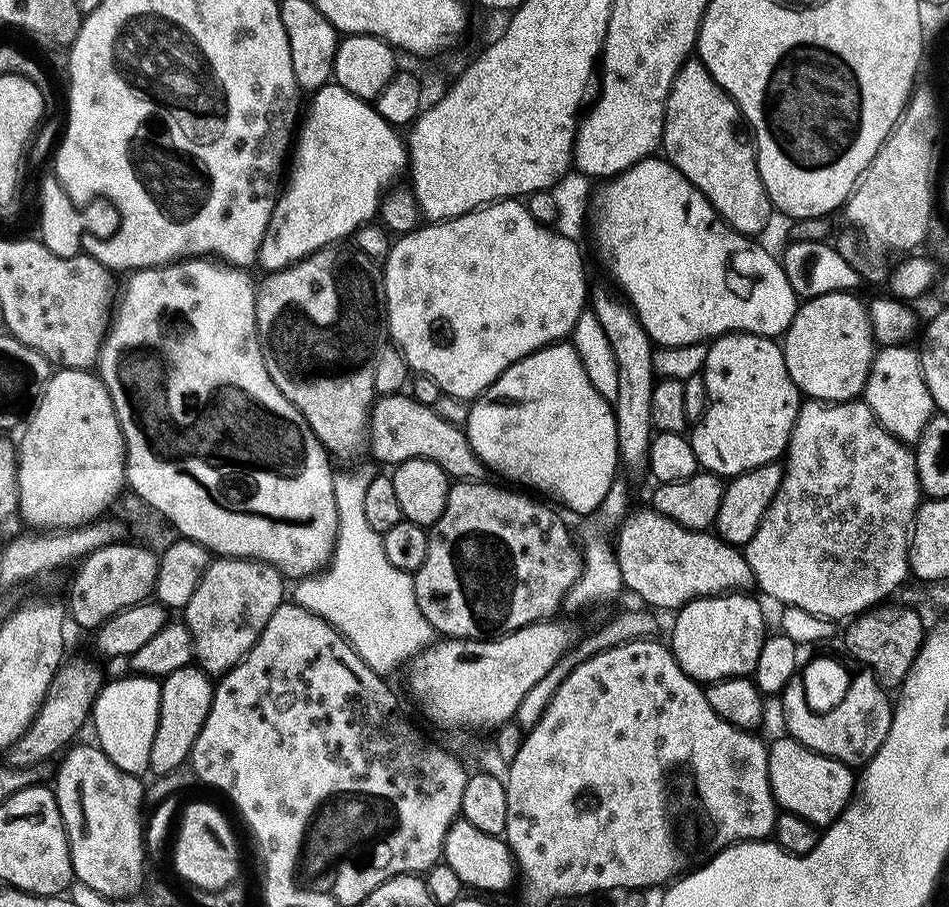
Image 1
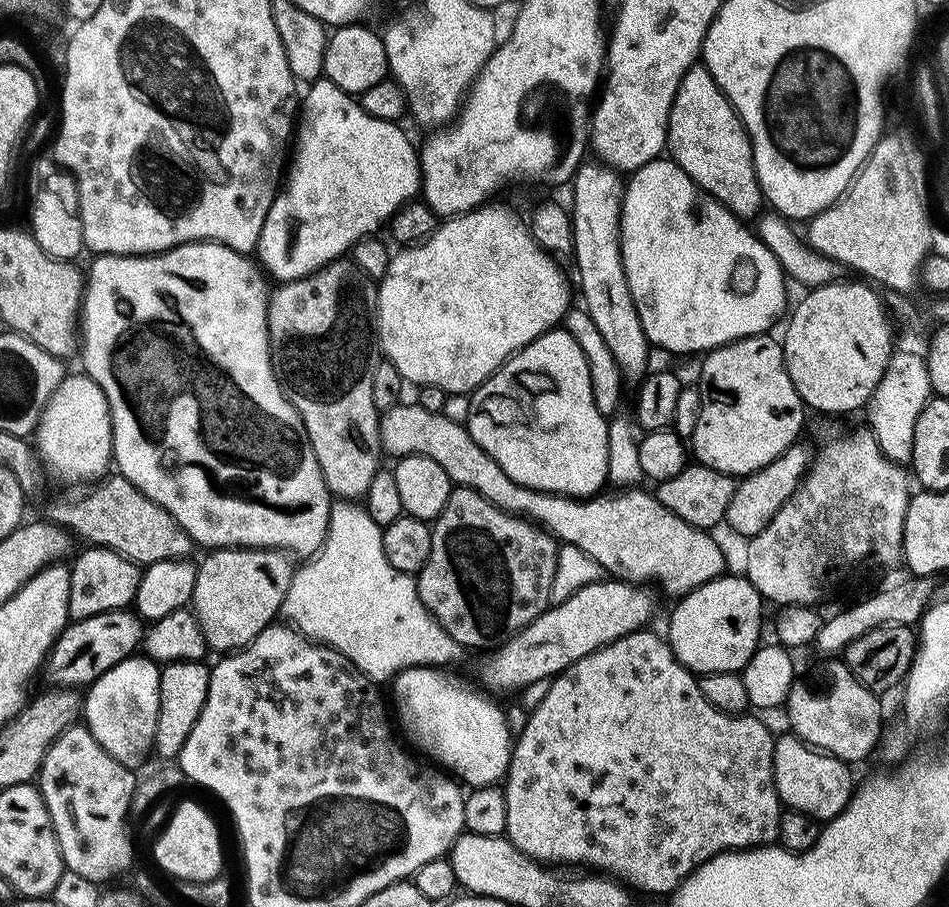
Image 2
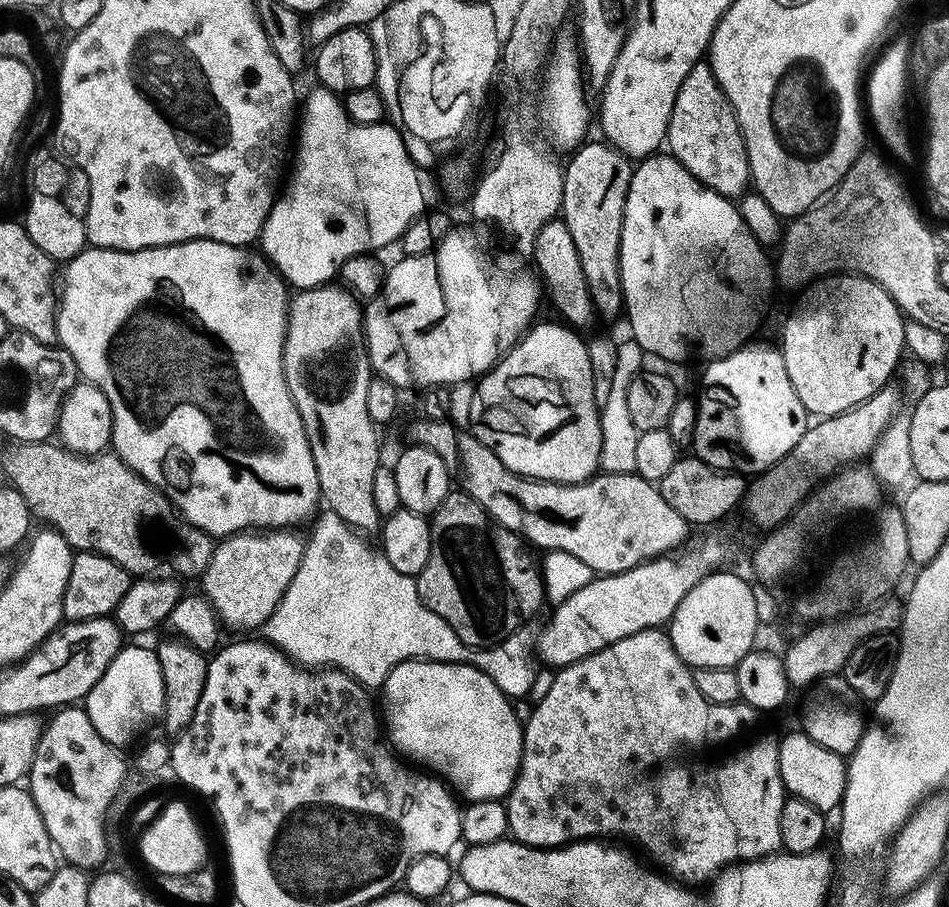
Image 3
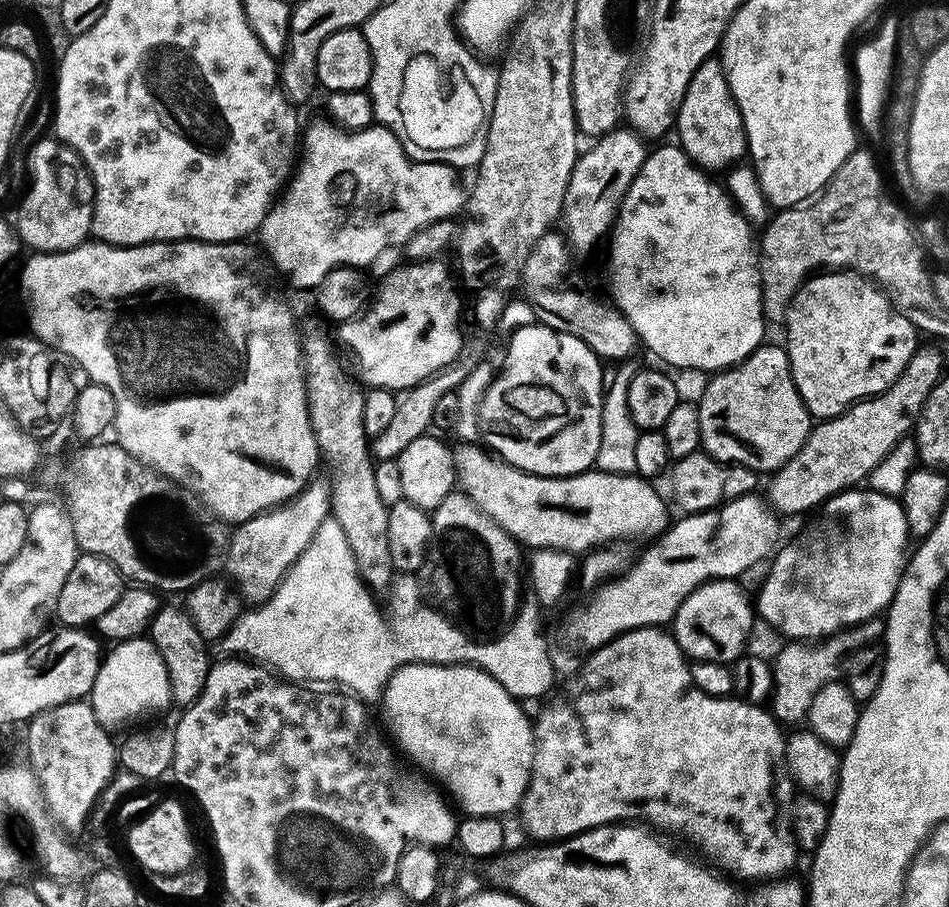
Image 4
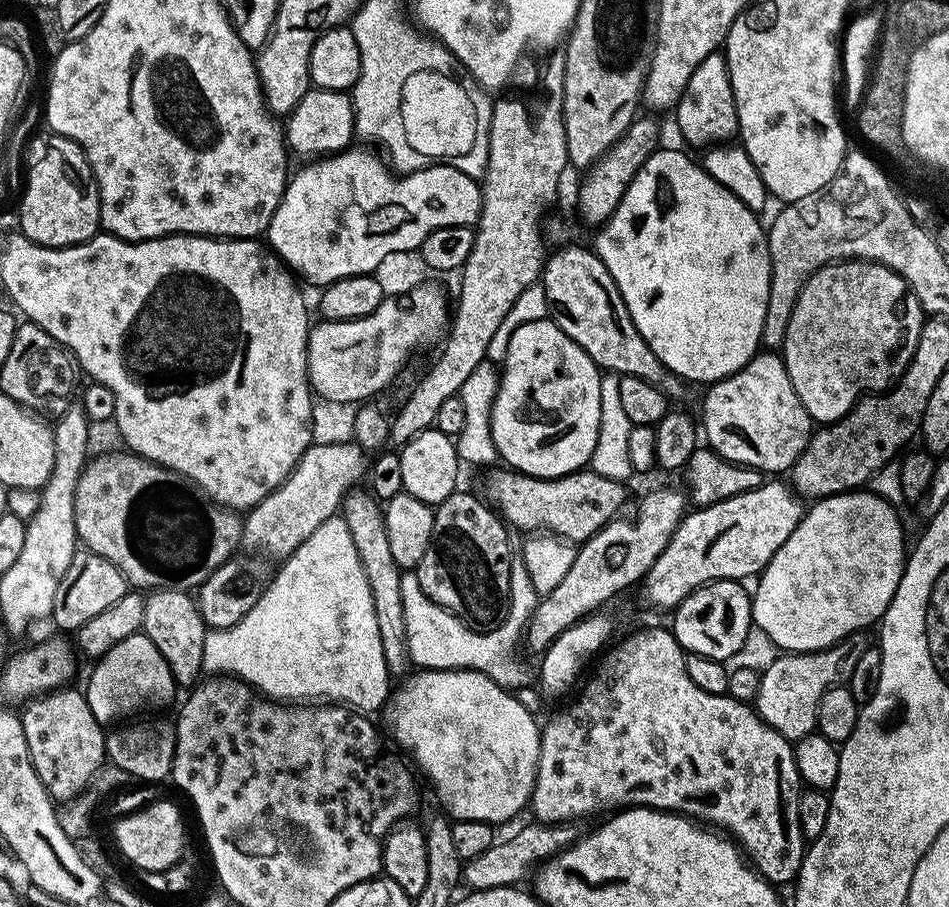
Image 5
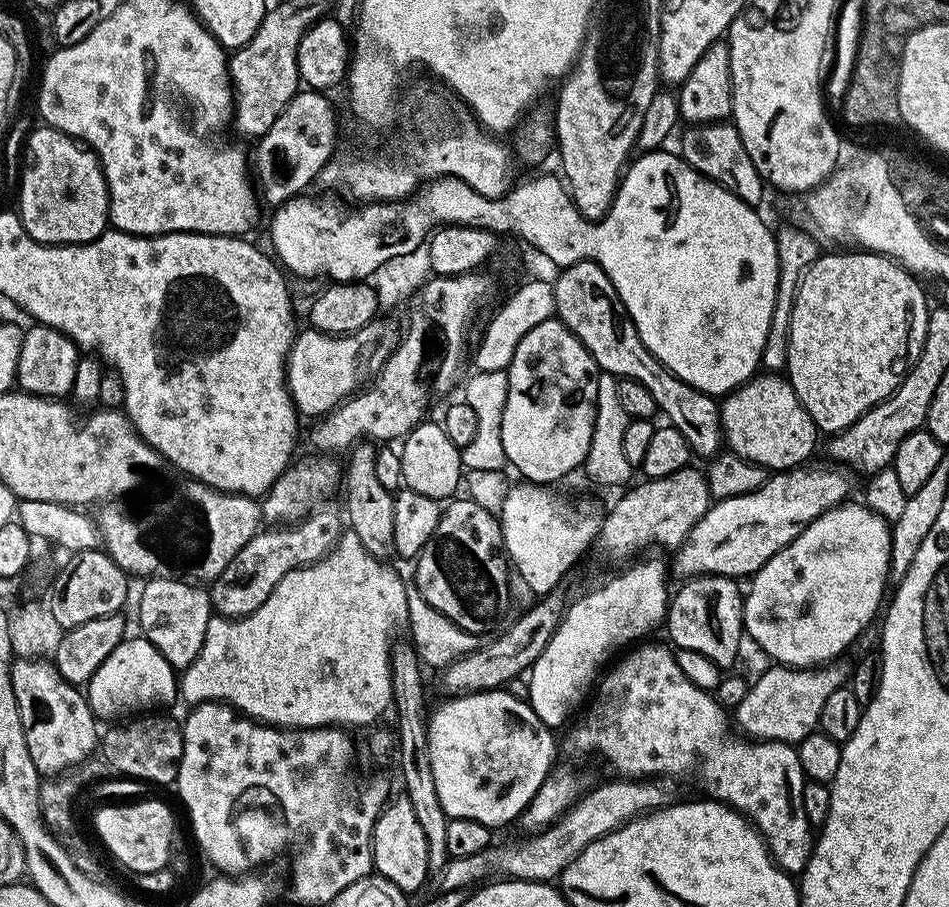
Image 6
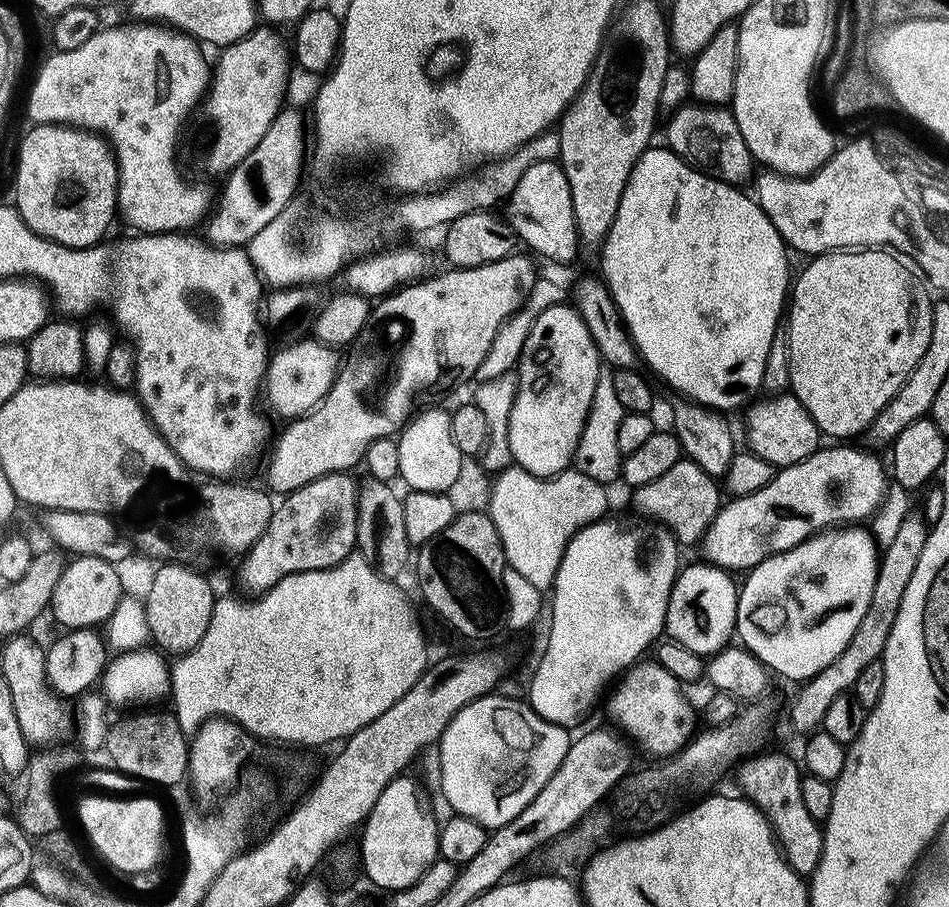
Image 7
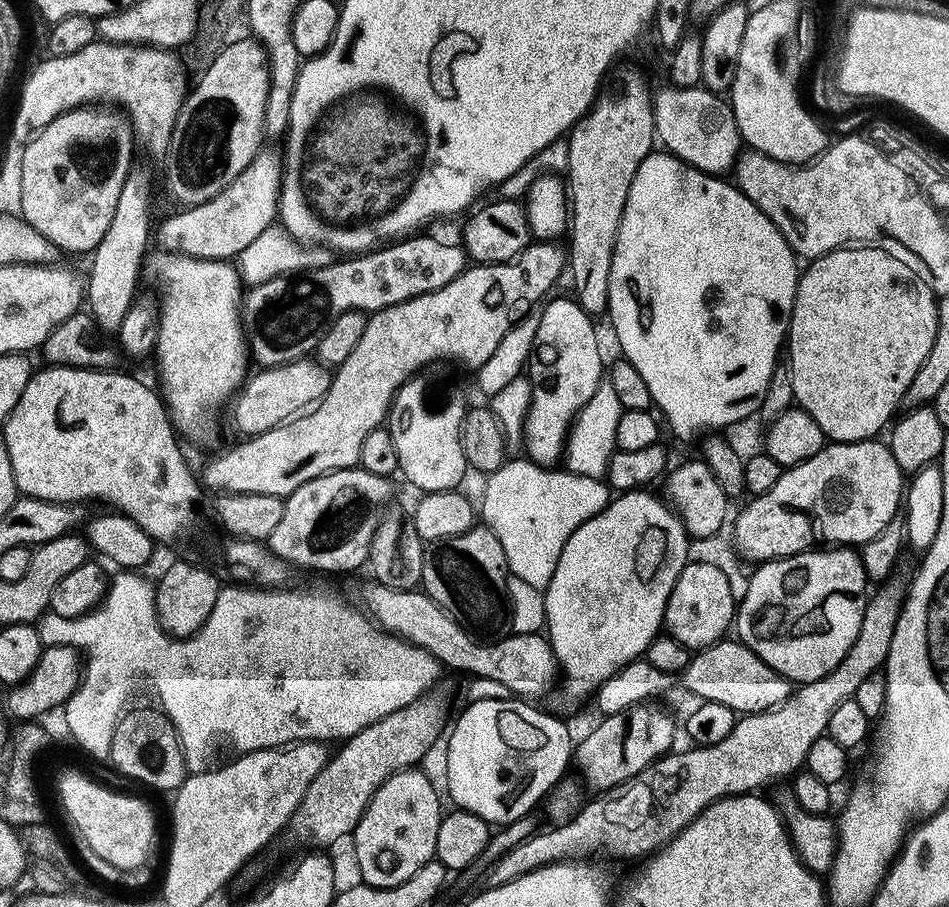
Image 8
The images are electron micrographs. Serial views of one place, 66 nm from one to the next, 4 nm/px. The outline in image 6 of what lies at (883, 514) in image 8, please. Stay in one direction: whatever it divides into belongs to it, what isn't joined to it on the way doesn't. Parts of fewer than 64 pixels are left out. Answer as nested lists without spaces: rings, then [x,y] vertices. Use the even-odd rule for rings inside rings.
[[[812,466],[777,471],[775,474],[769,475],[762,487],[750,494],[715,501],[708,509],[708,513],[698,522],[698,526],[694,526],[694,530],[690,530],[688,541],[675,549],[676,561],[670,564],[671,571],[673,573],[676,571],[680,578],[698,576],[727,576],[729,578],[745,576],[748,578],[755,574],[767,560],[774,558],[774,554],[778,554],[778,550],[782,550],[787,544],[794,542],[794,538],[798,538],[798,534],[802,534],[802,530],[806,530],[806,526],[810,526],[810,522],[814,522],[814,518],[818,518],[826,510],[840,507],[851,497],[848,495],[852,492],[851,478],[853,479],[853,477],[843,467],[808,467]]]

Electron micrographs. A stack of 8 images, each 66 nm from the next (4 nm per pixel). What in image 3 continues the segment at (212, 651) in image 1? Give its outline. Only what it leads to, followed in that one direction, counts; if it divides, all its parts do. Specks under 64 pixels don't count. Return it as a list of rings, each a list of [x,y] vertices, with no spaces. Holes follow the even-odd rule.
[[[249,530],[237,532],[235,536],[225,536],[213,547],[210,566],[206,566],[202,577],[202,595],[212,604],[216,619],[225,629],[259,629],[274,614],[284,591],[290,586],[294,574],[304,557],[305,537],[295,536],[292,530]]]

